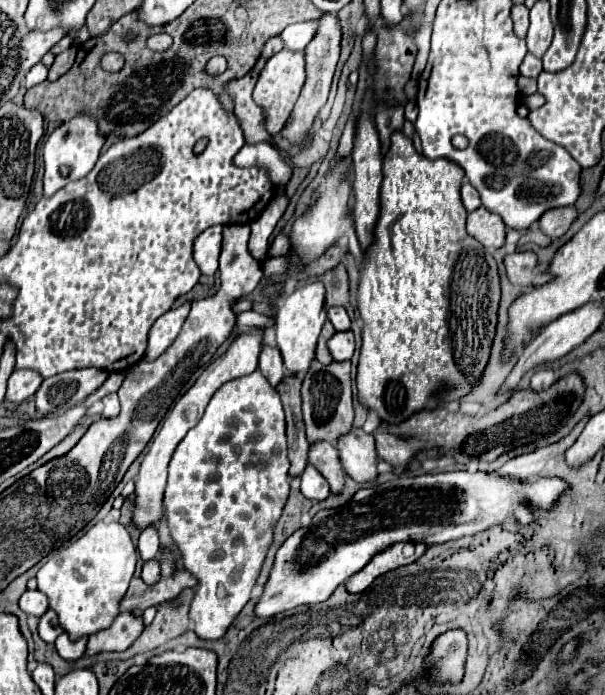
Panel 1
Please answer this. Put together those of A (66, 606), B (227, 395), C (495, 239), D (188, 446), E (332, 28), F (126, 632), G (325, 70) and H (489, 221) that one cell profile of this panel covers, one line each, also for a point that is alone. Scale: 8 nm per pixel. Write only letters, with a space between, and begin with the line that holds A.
A
B D
C H
E G
F

